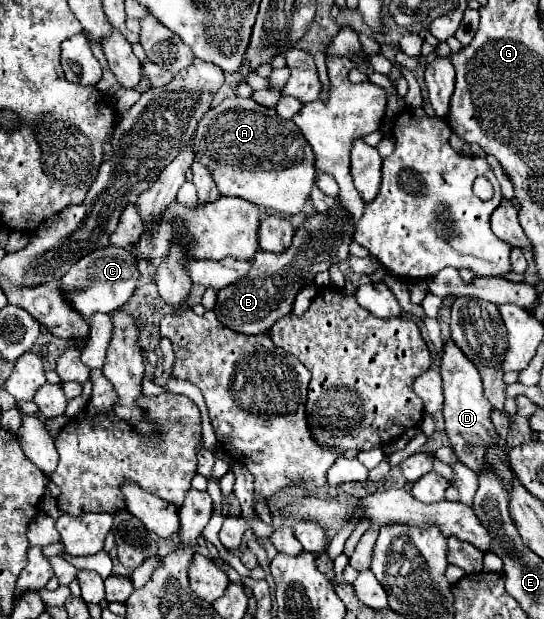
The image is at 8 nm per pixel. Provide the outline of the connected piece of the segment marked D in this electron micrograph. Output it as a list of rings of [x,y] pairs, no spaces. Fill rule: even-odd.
[[[453,340],[445,342],[439,372],[441,372],[441,378],[443,378],[443,394],[445,394],[445,406],[443,406],[445,434],[451,442],[451,448],[455,450],[457,458],[465,466],[469,466],[475,474],[479,474],[479,470],[483,468],[483,456],[485,456],[487,444],[499,442],[499,436],[495,436],[493,424],[489,420],[493,406],[483,396],[479,372],[475,370],[471,360],[467,360],[467,356],[459,350],[459,346],[455,346]],[[475,442],[481,442],[481,444],[475,444]]]

